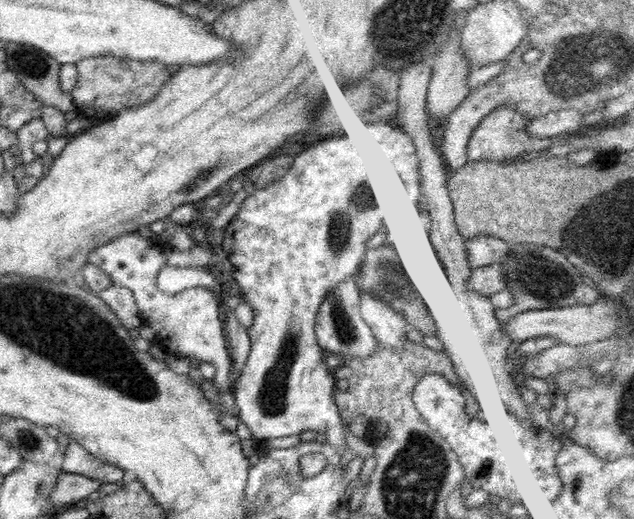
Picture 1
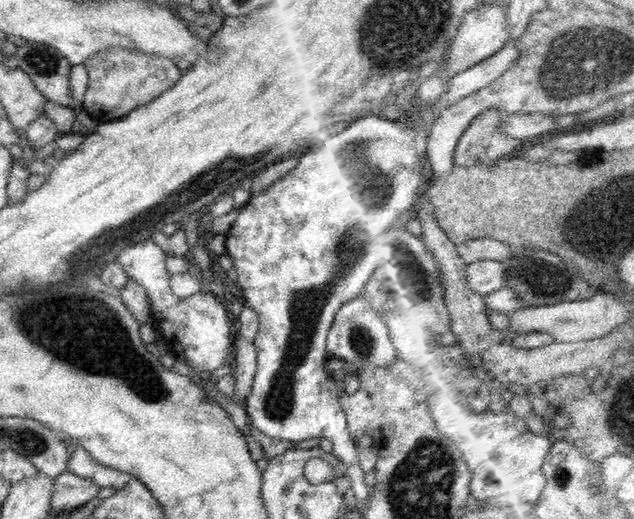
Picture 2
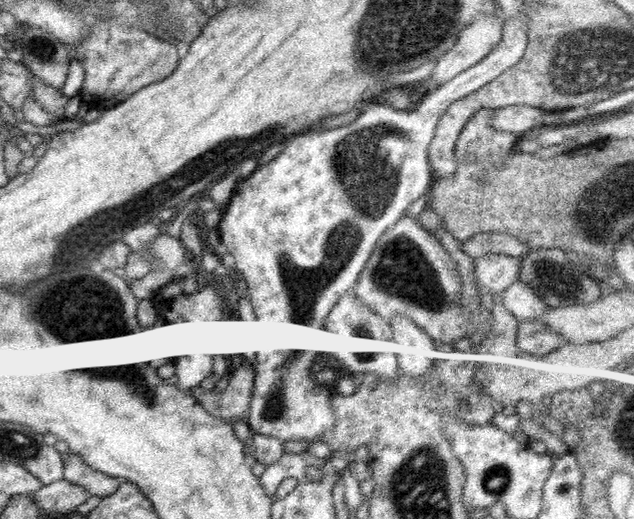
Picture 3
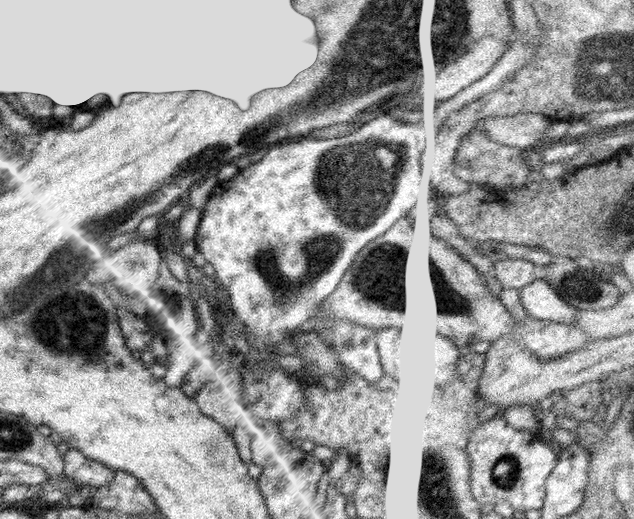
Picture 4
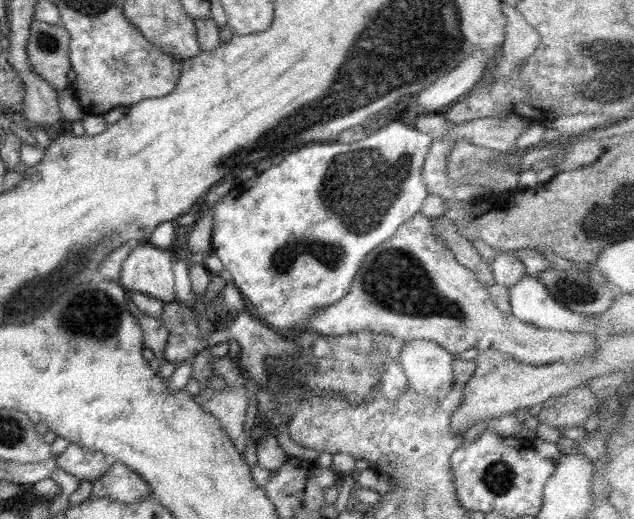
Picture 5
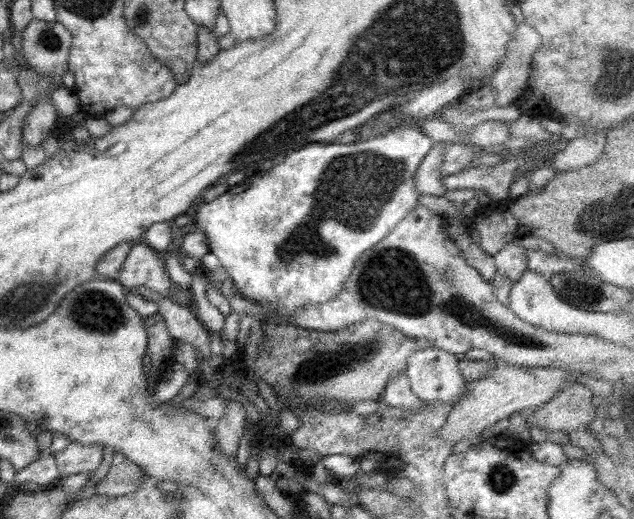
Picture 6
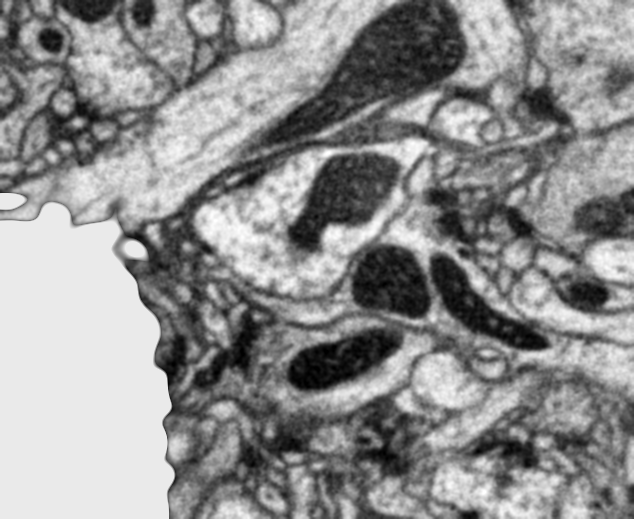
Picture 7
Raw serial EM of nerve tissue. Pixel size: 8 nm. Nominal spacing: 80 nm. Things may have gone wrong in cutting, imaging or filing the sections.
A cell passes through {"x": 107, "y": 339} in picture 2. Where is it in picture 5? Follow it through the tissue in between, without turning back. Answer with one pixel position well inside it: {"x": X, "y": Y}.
{"x": 79, "y": 369}

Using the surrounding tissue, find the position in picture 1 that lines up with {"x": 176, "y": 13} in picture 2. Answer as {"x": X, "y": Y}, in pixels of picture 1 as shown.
{"x": 166, "y": 10}

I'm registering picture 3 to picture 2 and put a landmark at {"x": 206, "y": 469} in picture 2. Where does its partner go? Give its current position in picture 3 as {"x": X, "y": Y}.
{"x": 203, "y": 471}

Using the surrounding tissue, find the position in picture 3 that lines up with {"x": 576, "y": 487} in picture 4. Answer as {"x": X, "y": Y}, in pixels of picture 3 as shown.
{"x": 572, "y": 499}

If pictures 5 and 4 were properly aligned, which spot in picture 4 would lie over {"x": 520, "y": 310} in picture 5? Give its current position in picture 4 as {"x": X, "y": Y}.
{"x": 532, "y": 307}

